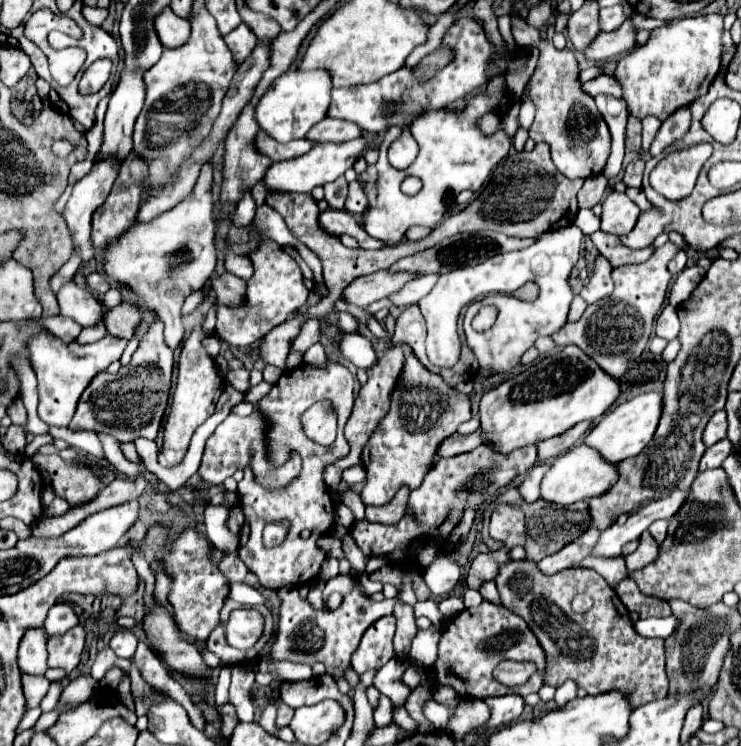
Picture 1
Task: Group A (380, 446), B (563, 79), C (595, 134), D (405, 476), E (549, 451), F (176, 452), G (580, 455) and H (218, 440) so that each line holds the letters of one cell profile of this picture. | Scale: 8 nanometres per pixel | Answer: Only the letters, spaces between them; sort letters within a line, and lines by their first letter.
A D
B C
E
F
G
H

